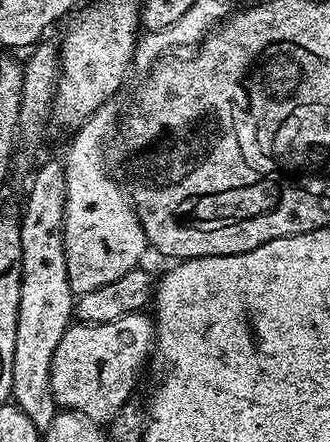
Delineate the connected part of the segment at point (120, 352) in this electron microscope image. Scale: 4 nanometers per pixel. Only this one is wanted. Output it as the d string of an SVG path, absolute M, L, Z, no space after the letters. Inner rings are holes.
M146 313L125 315L107 323L75 322L67 327L64 337L60 337L60 345L56 345L56 353L52 353L52 397L61 410L74 411L99 425L109 425L116 413L120 413L122 406L131 402L134 382L147 366L153 345L154 325L151 316Z

